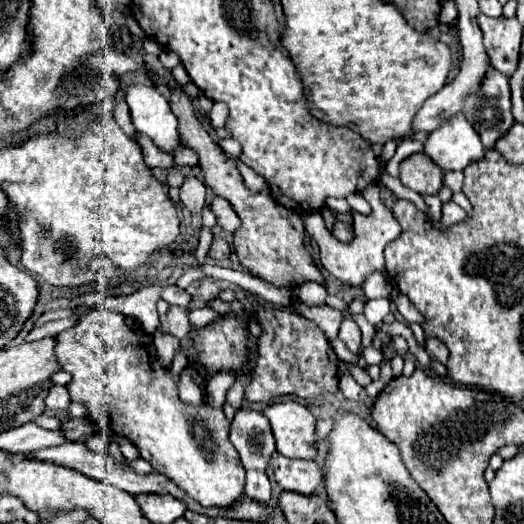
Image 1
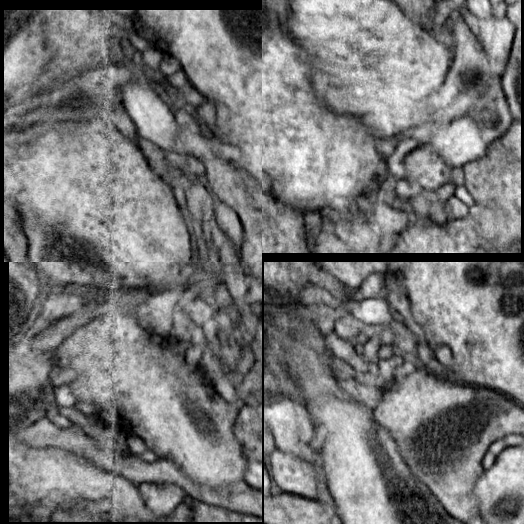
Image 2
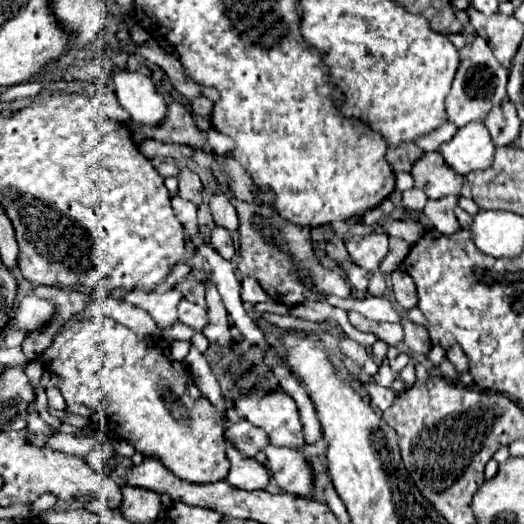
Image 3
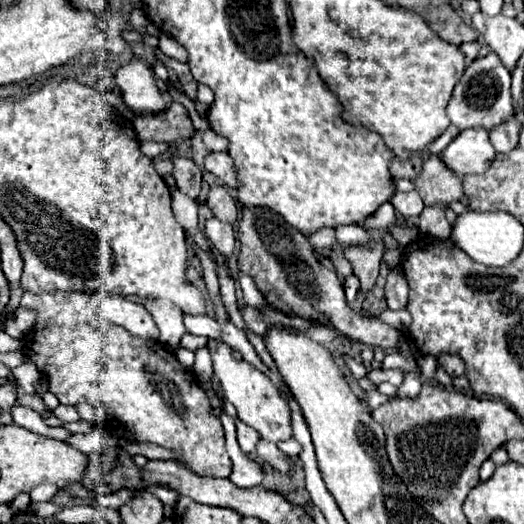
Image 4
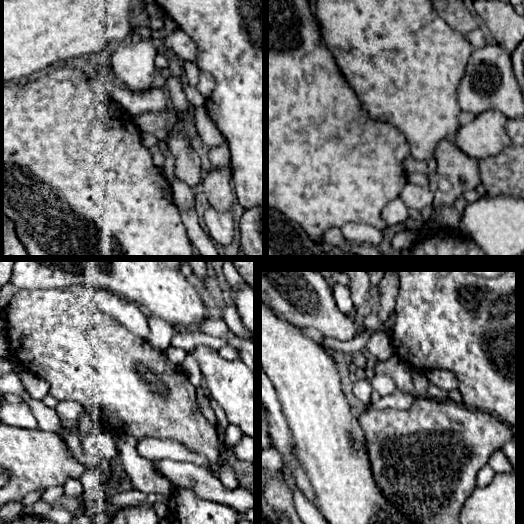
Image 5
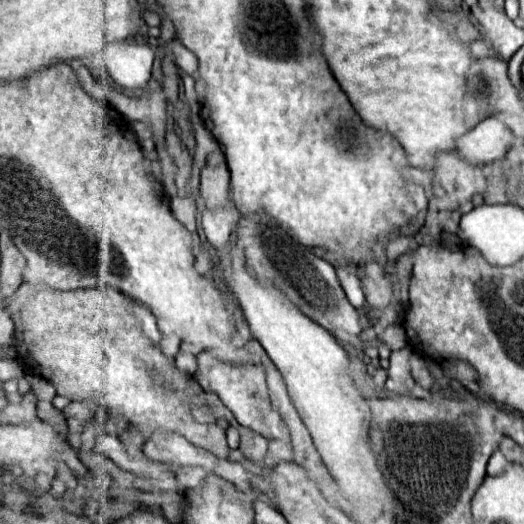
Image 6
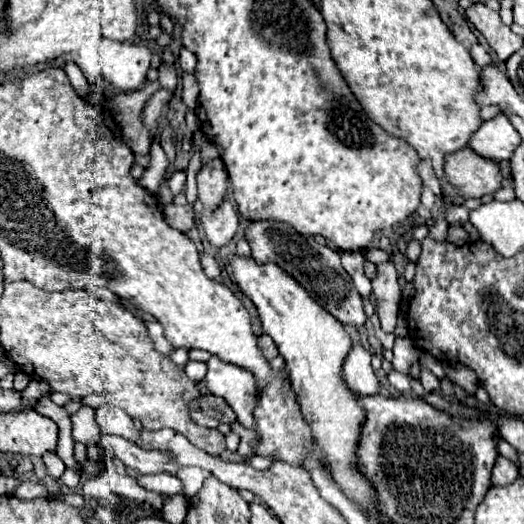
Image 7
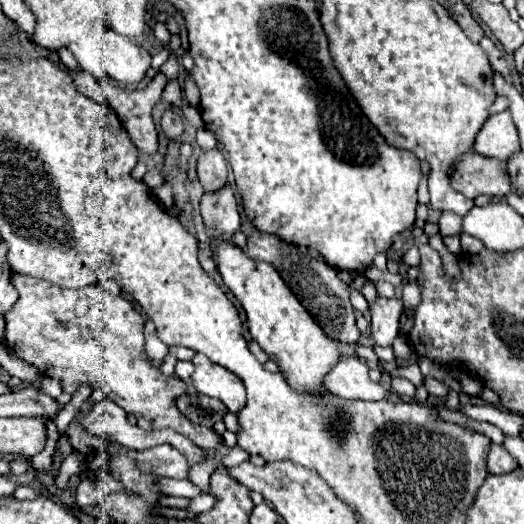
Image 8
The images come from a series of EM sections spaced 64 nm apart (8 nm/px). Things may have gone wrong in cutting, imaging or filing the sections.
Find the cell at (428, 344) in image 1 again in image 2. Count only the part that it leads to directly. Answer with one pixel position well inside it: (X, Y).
(443, 354)

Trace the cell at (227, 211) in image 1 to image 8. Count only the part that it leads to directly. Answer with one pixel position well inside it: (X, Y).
(213, 172)

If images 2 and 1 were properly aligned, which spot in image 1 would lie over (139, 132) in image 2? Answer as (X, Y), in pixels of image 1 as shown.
(135, 123)

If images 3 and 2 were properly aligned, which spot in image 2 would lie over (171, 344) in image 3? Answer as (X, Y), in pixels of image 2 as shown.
(185, 345)

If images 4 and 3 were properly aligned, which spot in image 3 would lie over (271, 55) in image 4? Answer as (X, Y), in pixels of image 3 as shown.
(280, 48)

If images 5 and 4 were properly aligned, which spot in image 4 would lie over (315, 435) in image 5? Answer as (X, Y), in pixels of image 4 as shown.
(328, 424)

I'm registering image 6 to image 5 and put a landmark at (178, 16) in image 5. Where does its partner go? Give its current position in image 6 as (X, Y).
(174, 24)

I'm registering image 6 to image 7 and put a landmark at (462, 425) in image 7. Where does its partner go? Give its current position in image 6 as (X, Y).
(460, 420)

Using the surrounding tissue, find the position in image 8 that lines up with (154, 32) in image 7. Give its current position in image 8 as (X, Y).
(156, 33)

